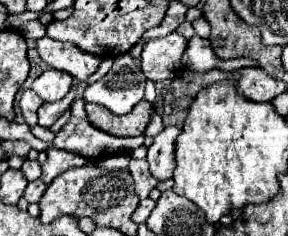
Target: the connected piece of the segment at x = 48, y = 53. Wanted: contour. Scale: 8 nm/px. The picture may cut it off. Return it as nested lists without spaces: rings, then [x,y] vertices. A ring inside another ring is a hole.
[[[47,35],[37,39],[37,51],[49,67],[65,71],[79,81],[87,81],[87,77],[93,75],[101,63],[101,57],[85,53],[77,45],[59,43]]]

